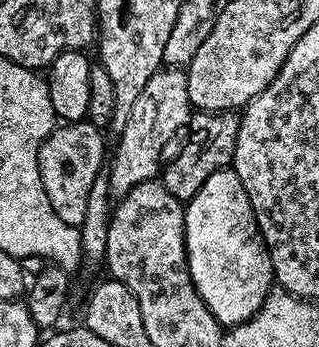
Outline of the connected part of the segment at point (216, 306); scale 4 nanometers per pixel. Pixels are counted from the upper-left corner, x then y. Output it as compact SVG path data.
M233 167L221 168L196 190L193 198L185 201L186 209L186 268L192 282L208 310L223 326L242 324L251 320L266 301L266 296L275 283L274 267L270 261L270 251L262 240L262 231L248 202L248 190L234 173Z

